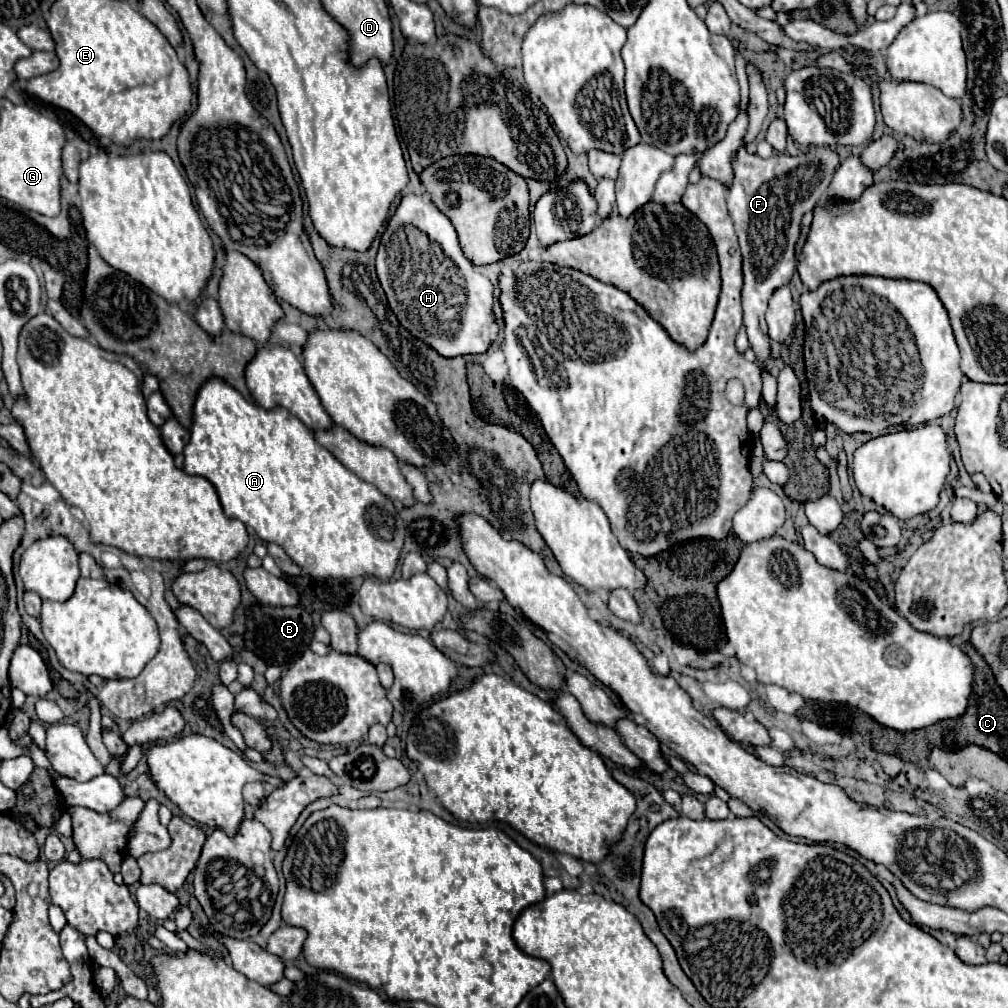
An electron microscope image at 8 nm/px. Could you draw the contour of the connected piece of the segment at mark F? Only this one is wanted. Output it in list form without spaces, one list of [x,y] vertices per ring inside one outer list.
[[[745,147],[735,155],[735,181],[731,189],[727,189],[727,207],[743,253],[743,325],[761,367],[769,357],[765,323],[767,301],[775,289],[789,285],[797,267],[795,245],[801,235],[801,219],[807,211],[813,211],[815,205],[825,201],[835,165],[839,165],[839,157],[829,147],[815,147],[799,157],[779,153],[761,159],[747,153]]]

